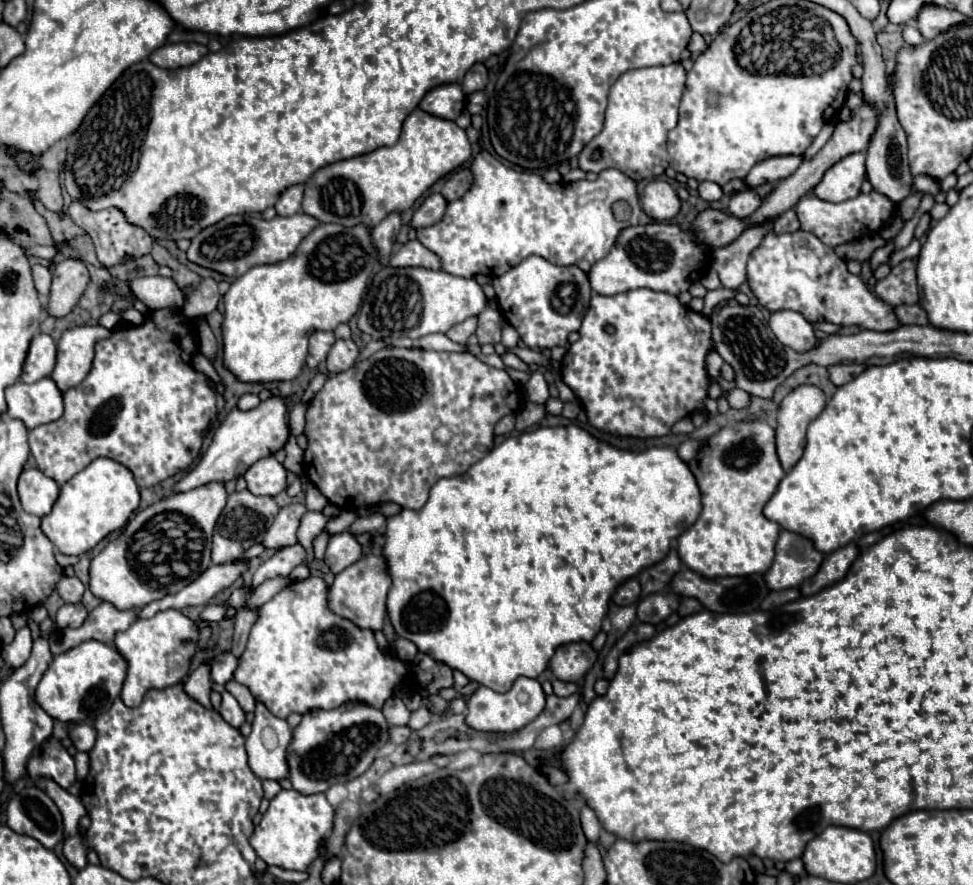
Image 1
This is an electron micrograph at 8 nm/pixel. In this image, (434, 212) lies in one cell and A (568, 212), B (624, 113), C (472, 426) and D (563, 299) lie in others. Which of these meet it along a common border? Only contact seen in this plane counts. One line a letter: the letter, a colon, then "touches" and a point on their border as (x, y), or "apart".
A: touches (436, 222)
B: apart
C: apart
D: apart

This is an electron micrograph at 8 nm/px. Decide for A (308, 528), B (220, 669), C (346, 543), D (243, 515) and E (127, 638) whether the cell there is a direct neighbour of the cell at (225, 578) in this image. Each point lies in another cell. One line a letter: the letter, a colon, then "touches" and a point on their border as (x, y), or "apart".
A: apart
B: apart
C: apart
D: touches (225, 563)
E: touches (159, 611)

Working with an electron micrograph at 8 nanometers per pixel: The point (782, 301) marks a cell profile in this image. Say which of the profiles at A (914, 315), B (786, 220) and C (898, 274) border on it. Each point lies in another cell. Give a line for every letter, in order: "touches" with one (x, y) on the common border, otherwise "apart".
A: touches (894, 315)
B: touches (785, 232)
C: touches (880, 299)

